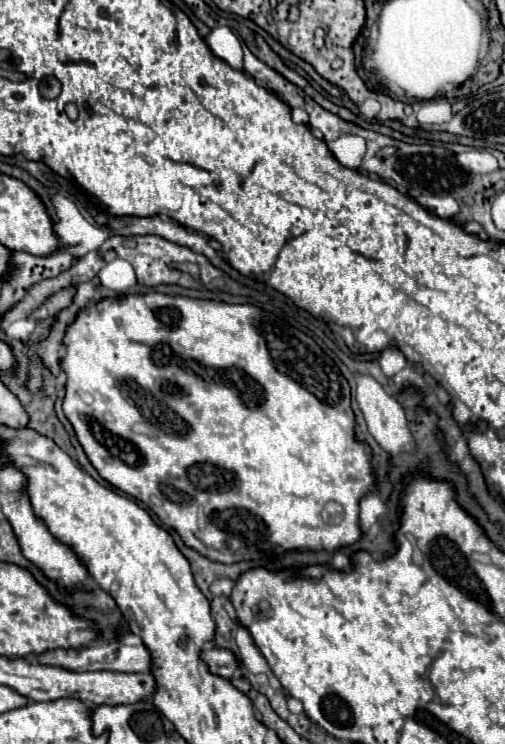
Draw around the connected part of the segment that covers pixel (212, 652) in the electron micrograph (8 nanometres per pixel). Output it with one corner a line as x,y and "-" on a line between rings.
216,647
203,649
201,658
202,661
208,665
208,671
210,671
210,673
220,675
220,677
224,677
224,679
232,679
234,673
240,669
238,659
236,659
234,653
228,651
228,649

